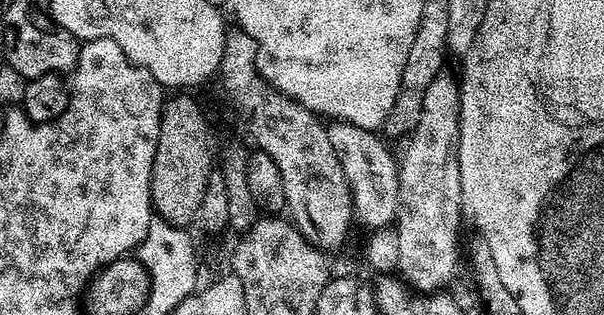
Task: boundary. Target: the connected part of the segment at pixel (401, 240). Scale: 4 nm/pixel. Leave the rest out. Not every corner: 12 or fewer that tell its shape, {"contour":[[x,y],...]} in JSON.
{"contour":[[433,77],[399,164],[398,274],[442,292],[463,215],[459,79]]}

